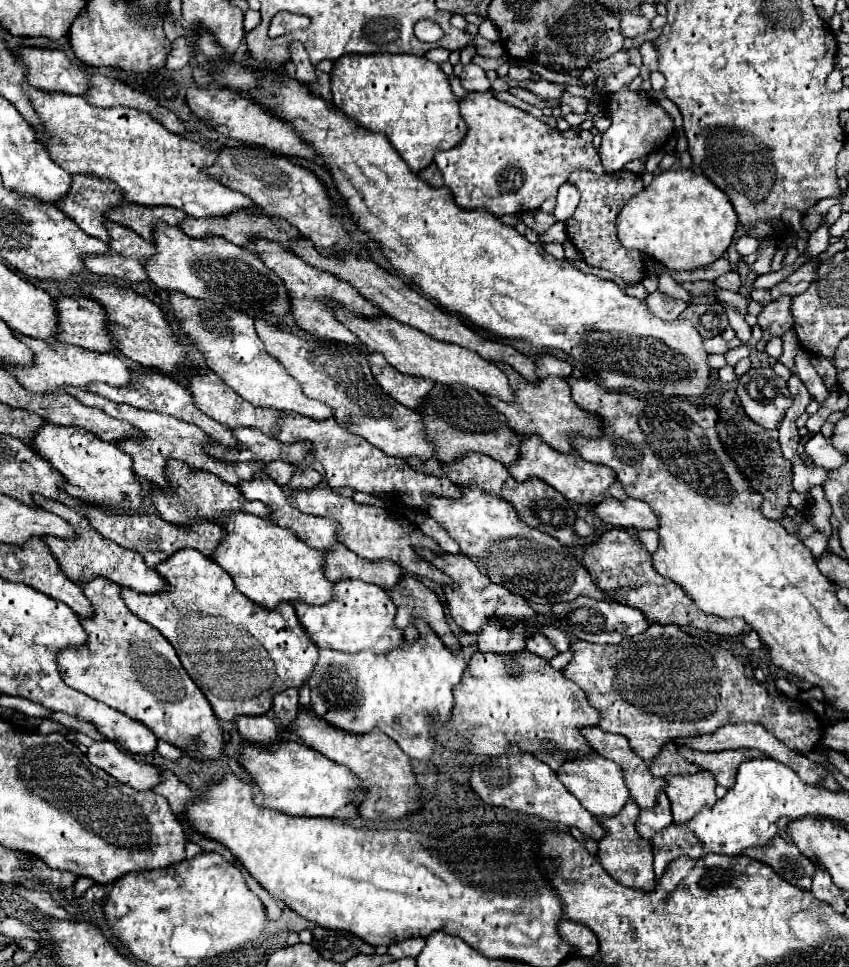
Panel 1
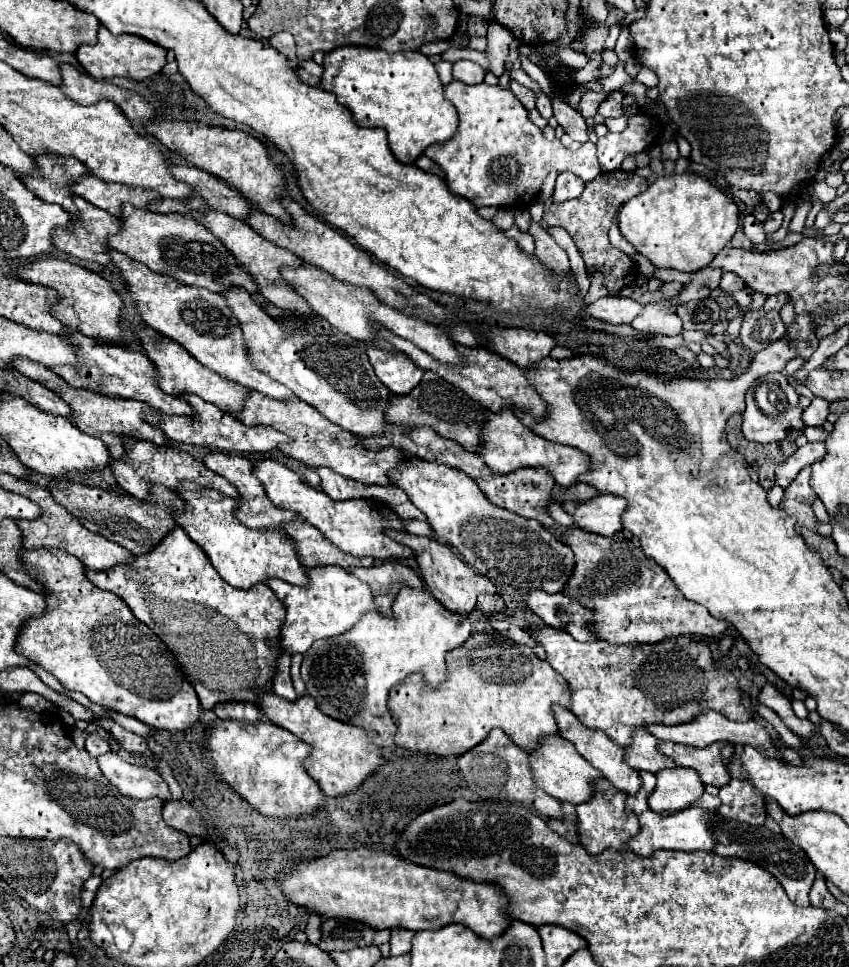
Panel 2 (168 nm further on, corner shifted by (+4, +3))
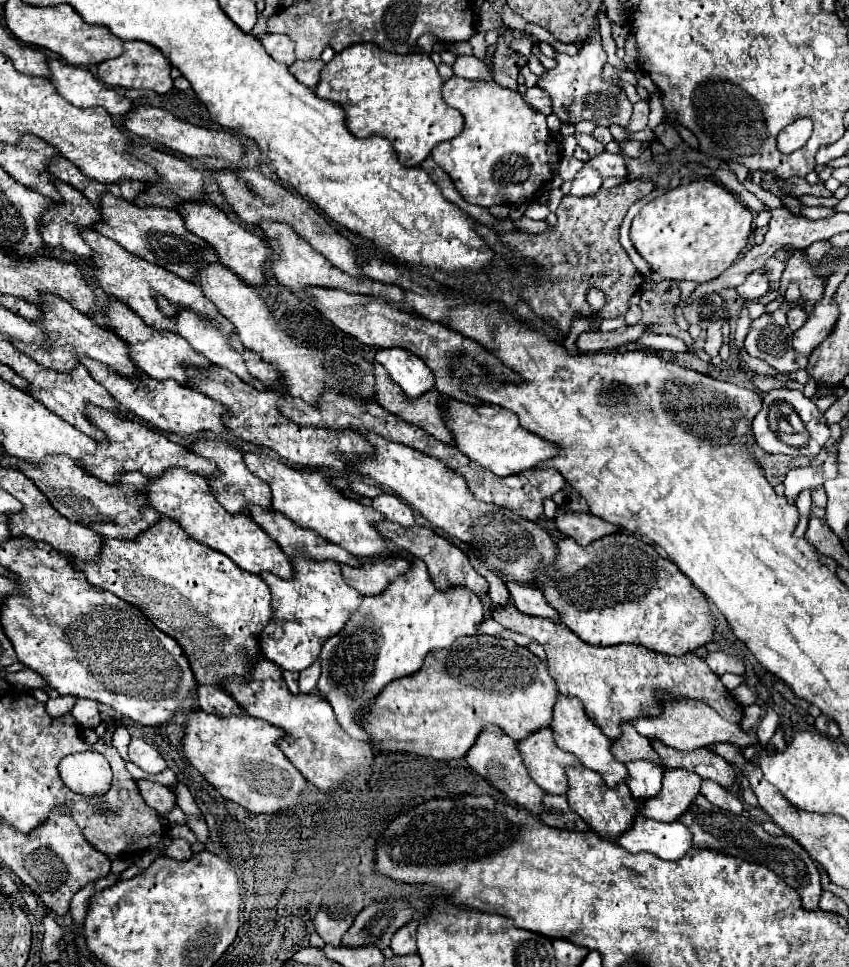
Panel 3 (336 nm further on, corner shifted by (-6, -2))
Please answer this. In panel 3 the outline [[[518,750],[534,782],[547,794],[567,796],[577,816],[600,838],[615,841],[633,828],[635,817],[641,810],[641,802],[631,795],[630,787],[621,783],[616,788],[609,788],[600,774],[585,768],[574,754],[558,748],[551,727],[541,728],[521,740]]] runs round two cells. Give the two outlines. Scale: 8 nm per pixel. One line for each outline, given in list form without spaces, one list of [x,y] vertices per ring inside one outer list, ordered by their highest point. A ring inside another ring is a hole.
[[[551,727],[541,728],[521,740],[518,750],[528,773],[542,790],[547,794],[567,796],[569,783],[566,771],[583,764],[574,754],[558,748]]]
[[[584,766],[568,768],[566,775],[568,775],[567,799],[570,807],[600,838],[615,841],[633,828],[635,817],[641,810],[641,802],[631,795],[631,789],[626,783],[621,783],[616,788],[609,788],[600,774]]]

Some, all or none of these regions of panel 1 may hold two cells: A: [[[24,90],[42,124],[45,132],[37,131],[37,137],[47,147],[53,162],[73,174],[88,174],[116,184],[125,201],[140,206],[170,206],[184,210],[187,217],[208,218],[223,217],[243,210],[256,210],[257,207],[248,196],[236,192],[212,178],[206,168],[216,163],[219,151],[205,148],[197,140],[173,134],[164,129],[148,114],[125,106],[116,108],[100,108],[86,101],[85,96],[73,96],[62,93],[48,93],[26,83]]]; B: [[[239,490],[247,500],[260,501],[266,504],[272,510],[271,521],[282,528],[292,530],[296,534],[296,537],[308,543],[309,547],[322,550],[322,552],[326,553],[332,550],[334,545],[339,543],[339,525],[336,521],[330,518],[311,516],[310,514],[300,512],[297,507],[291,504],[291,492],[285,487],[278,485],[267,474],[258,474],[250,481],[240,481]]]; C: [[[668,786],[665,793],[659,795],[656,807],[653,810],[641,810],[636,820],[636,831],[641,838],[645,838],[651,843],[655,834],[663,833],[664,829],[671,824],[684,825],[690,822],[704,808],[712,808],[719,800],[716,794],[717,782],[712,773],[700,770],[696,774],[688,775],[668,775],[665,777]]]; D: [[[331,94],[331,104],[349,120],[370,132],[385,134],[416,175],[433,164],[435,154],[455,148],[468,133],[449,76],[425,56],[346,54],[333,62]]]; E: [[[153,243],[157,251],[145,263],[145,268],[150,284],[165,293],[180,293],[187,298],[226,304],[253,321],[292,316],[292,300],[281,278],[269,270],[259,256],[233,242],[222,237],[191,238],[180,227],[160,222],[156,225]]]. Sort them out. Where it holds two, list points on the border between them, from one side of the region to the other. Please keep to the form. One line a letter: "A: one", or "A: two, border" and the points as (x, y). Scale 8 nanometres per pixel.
A: one
B: one
C: two, border (665, 793), (669, 799), (673, 823)
D: one
E: one

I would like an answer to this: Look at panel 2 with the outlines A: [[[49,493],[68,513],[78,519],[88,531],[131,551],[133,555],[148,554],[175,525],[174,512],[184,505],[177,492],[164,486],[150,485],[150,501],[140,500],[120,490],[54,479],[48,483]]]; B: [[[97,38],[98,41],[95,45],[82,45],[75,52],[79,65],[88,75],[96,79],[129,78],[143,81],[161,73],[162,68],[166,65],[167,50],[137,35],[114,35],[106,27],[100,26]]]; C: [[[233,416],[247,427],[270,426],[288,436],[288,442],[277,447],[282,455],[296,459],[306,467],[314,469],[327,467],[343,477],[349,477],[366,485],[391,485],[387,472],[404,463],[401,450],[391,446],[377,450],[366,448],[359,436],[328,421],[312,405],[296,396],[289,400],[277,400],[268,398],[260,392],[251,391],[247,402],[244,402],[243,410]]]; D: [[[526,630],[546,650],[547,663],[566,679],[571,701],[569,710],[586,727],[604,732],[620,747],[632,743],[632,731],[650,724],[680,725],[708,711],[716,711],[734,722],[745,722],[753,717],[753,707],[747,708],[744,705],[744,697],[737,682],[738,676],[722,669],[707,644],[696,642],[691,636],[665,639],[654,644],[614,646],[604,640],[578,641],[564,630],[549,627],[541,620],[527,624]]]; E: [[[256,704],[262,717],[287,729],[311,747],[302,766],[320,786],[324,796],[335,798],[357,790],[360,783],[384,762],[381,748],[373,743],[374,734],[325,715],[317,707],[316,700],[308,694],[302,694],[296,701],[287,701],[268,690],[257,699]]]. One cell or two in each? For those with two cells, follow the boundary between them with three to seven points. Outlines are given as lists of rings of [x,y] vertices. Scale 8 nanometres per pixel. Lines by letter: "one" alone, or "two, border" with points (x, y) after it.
A: one
B: one
C: one
D: one
E: one

